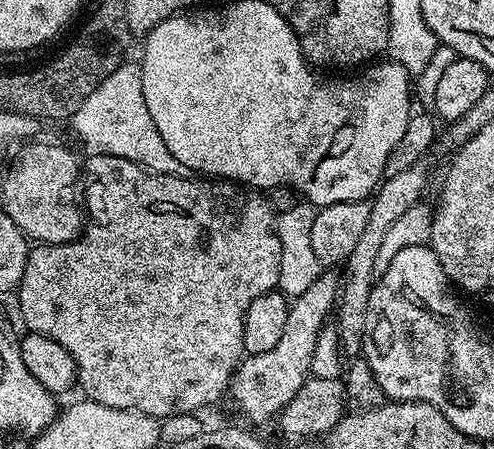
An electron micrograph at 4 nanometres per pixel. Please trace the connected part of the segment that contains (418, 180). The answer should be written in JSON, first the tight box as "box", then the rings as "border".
{"box":[336,162,428,357],"border":[[[419,162],[404,170],[403,173],[386,176],[383,179],[371,199],[368,226],[364,226],[363,237],[356,242],[355,249],[352,250],[352,254],[343,265],[344,274],[342,273],[336,305],[336,327],[343,353],[347,357],[357,357],[363,351],[368,306],[375,281],[373,274],[375,257],[377,257],[379,247],[381,247],[390,226],[395,224],[409,208],[423,199],[422,192],[428,184],[428,174],[423,166],[424,164]]]}

